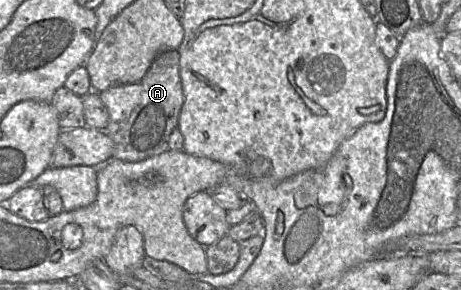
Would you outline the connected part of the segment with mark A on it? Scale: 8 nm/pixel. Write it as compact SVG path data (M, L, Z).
M178 50L162 52L155 58L139 82L115 86L99 93L100 99L109 113L109 124L104 131L114 143L114 159L139 162L161 154L168 149L169 136L178 126L180 111L184 103L179 64Z

